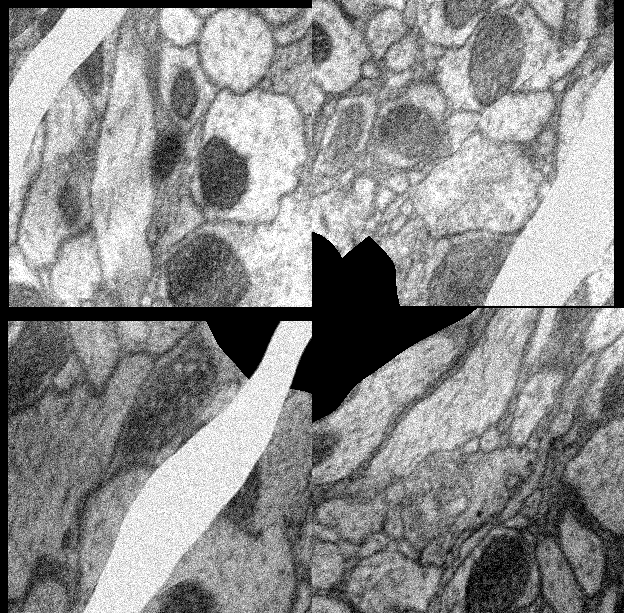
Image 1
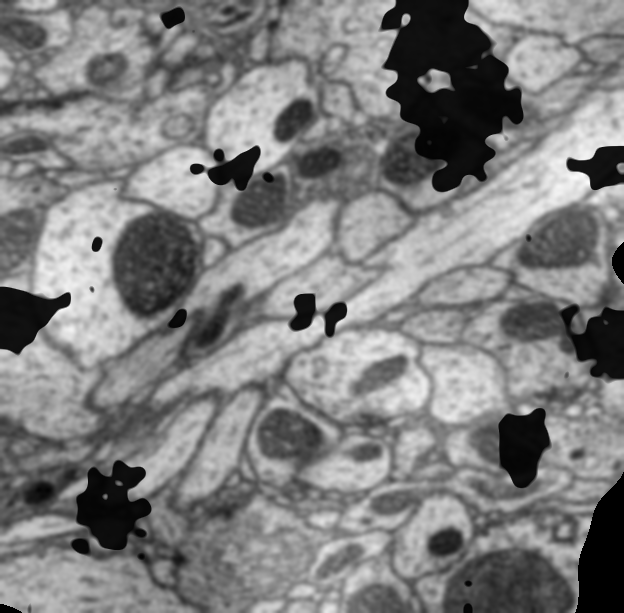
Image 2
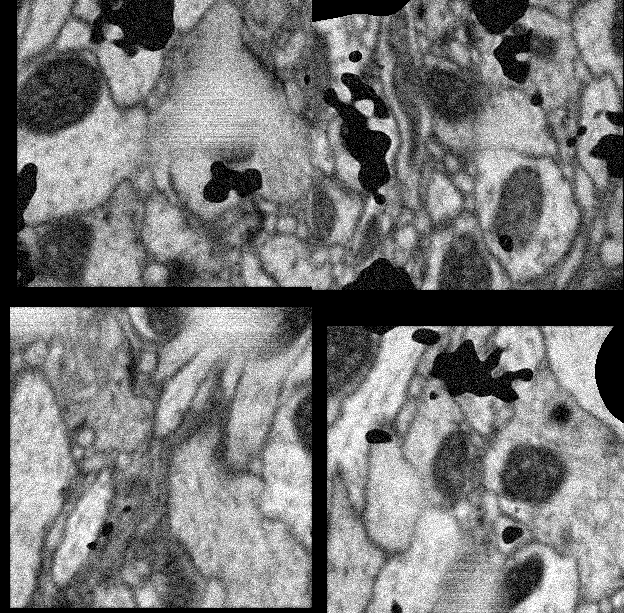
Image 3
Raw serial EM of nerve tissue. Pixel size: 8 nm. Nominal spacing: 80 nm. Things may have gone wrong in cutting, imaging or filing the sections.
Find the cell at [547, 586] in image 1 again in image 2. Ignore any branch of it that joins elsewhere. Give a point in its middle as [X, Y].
[222, 448]

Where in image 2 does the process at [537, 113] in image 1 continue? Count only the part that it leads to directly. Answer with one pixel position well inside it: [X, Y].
[469, 385]

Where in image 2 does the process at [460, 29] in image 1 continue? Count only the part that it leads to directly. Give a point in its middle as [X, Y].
[286, 428]

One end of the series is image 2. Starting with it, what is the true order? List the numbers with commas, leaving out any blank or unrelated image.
2, 3, 1

